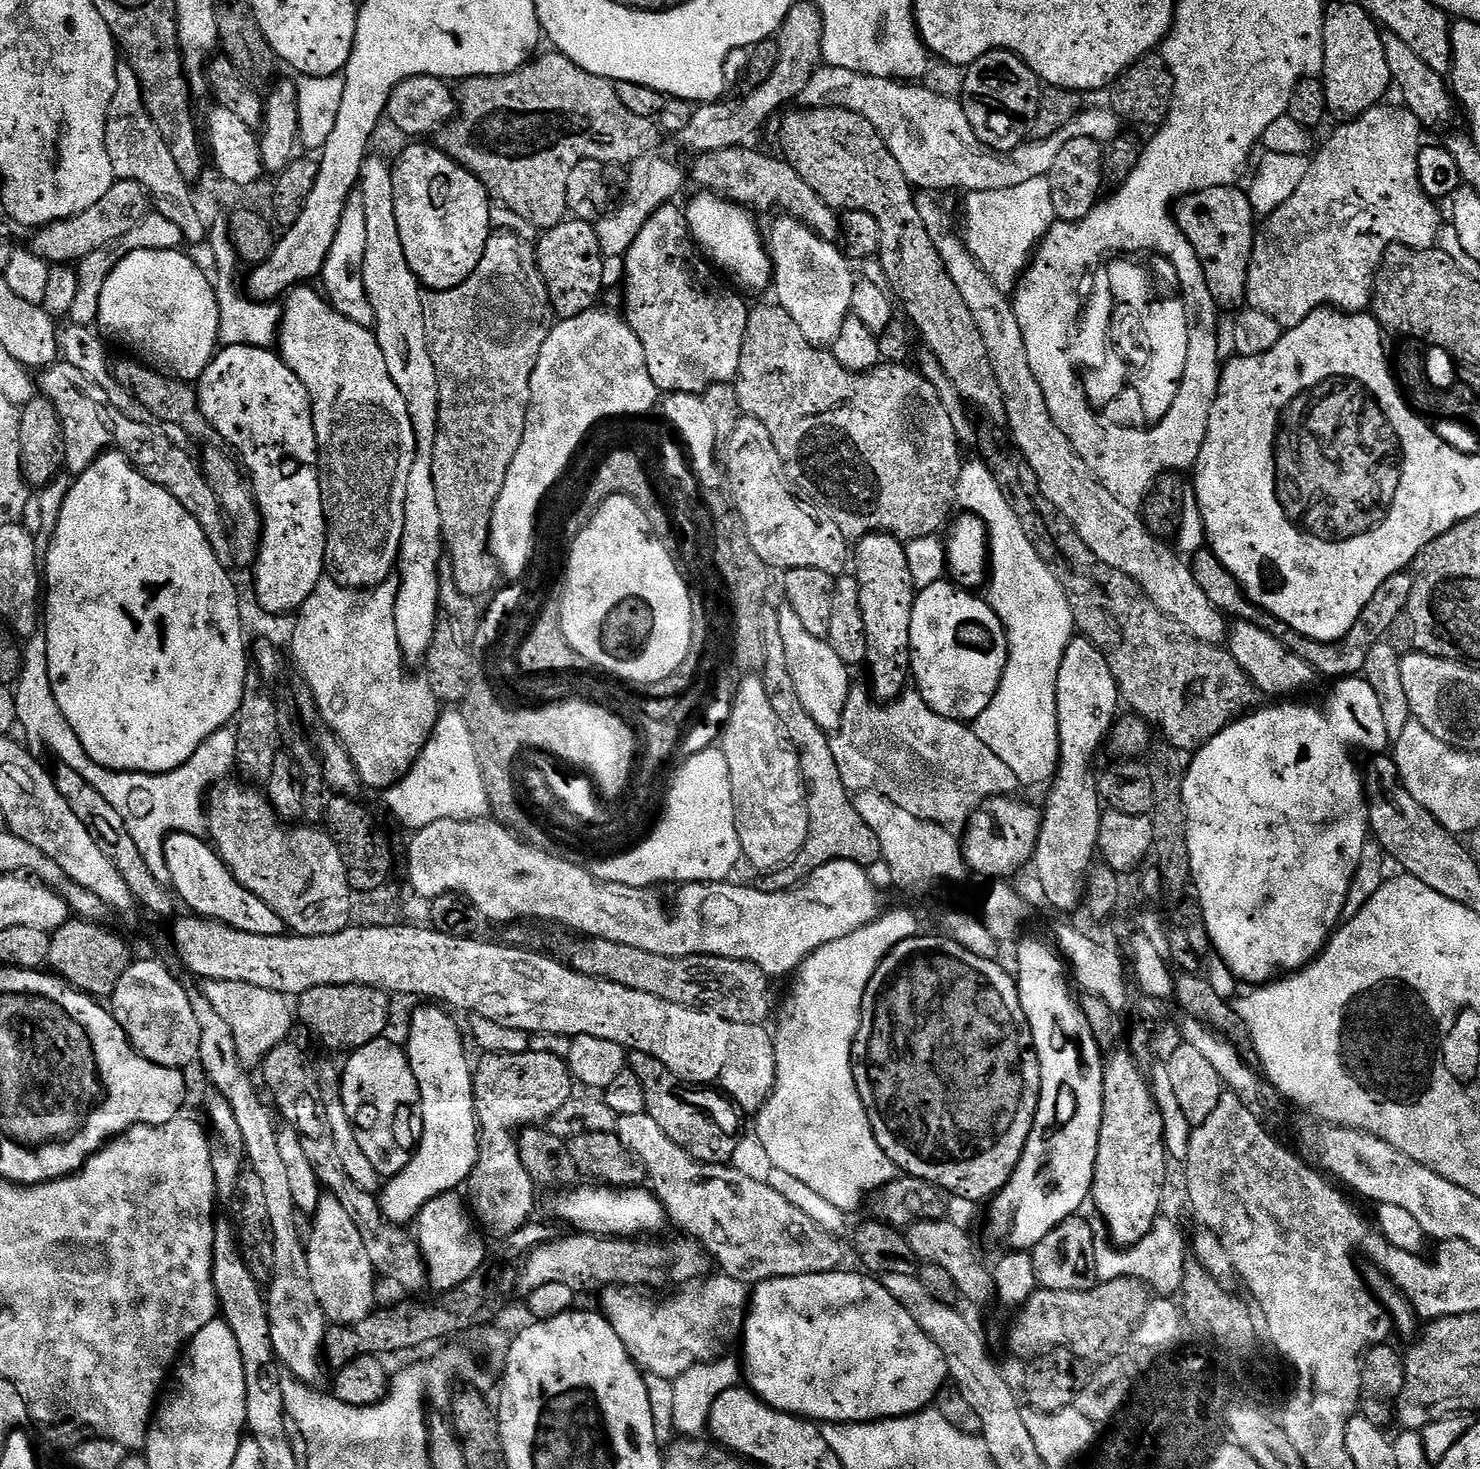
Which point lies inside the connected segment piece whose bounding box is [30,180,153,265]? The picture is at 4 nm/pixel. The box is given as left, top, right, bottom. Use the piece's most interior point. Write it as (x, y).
(126, 204)

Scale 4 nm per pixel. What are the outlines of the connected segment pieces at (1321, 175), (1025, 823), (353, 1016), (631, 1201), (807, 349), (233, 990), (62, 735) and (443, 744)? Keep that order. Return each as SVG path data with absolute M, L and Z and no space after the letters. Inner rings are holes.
M1377 106L1362 115L1349 119L1328 141L1319 145L1318 151L1311 157L1309 173L1302 179L1302 184L1294 192L1292 197L1278 210L1274 210L1271 216L1267 217L1259 225L1256 241L1252 247L1252 265L1248 271L1248 294L1247 303L1253 308L1262 310L1262 314L1270 314L1283 326L1284 329L1293 328L1303 322L1312 312L1320 308L1333 307L1341 312L1351 312L1360 314L1364 308L1373 303L1374 281L1379 273L1380 265L1384 262L1384 253L1392 244L1404 244L1407 248L1430 248L1440 239L1442 229L1442 219L1437 201L1428 196L1422 188L1419 178L1419 157L1422 141L1422 129L1416 115L1408 108L1397 106L1397 108L1384 108Z
M996 796L994 799L986 801L986 803L974 813L971 820L968 821L967 829L962 836L962 847L964 849L964 863L968 865L969 869L971 869L973 873L977 872L977 874L980 876L996 876L992 878L1012 878L1008 876L1014 875L1019 868L1024 868L1027 866L1027 864L1029 867L1029 865L1033 863L1034 857L1036 855L1036 847L1038 846L1038 840L1040 838L1042 812L1039 807L1036 806L1035 808L1034 805L1027 804L1027 802L1024 800L1016 799L1020 798L1013 798L1012 796Z
M362 984L346 986L318 986L314 990L306 990L298 997L298 1020L312 1031L312 1036L324 1048L332 1052L351 1054L356 1049L372 1044L383 1037L387 1028L390 996L378 988L365 988Z
M607 1186L573 1187L559 1193L556 1216L569 1224L569 1229L590 1236L609 1238L640 1238L645 1234L660 1234L664 1224L669 1223L667 1212L651 1191L639 1188L625 1188L623 1191Z
M760 304L749 311L740 374L735 381L738 402L746 416L753 416L755 420L762 422L762 426L766 426L766 430L770 430L770 438L774 438L774 450L778 450L778 458L782 458L784 475L811 503L836 523L838 530L842 530L842 534L850 542L858 542L863 536L872 536L876 532L886 532L905 542L937 535L941 531L939 528L943 529L953 519L952 507L955 509L958 504L956 491L965 461L960 460L960 440L956 437L956 424L952 421L939 390L922 373L904 367L908 366L900 362L884 362L871 372L851 372L846 370L846 366L842 366L842 362L833 358L831 351L810 344L806 334L798 330L794 318L790 318L790 314L786 314L786 310L782 310L779 304Z
M221 980L203 981L202 991L210 998L210 1006L230 1026L234 1033L234 1042L238 1046L240 1060L249 1070L259 1069L264 1057L274 1050L274 1046L285 1043L292 1032L294 1008L289 997L274 990L262 990L262 986L250 986L250 982L222 982Z
M37 630L33 636L27 637L22 648L22 667L20 675L14 685L16 694L16 718L19 727L36 744L49 748L57 757L59 763L70 766L106 802L117 805L122 814L122 822L126 822L126 830L130 830L130 838L134 838L134 846L138 846L138 854L142 854L142 862L158 878L158 882L167 885L170 881L170 870L166 870L164 857L164 840L172 832L201 831L206 816L202 809L206 804L206 797L217 784L229 779L228 771L237 767L236 751L238 738L235 727L220 728L180 768L173 772L115 772L109 768L98 766L86 754L82 742L78 742L78 734L66 722L62 710L58 710L58 702L54 698L54 690L48 673L48 651L43 631Z
M459 710L441 711L436 731L412 769L383 796L393 818L411 830L425 828L439 820L482 820L489 815L488 788L467 720Z

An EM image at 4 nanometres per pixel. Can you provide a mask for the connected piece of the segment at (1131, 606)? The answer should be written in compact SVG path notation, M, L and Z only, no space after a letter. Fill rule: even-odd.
M984 432L980 436L980 448L987 457L988 469L994 474L994 482L1002 486L1002 494L1010 502L1014 514L1018 514L1018 522L1022 522L1022 530L1026 530L1026 538L1038 550L1038 554L1052 567L1052 572L1058 578L1062 590L1072 607L1074 622L1079 635L1085 640L1089 640L1106 658L1106 666L1110 674L1114 674L1116 684L1120 687L1120 699L1125 705L1128 704L1135 715L1148 721L1149 725L1158 727L1164 731L1164 736L1169 745L1174 748L1181 748L1187 752L1195 753L1197 748L1201 748L1206 742L1210 742L1214 737L1226 730L1233 722L1242 716L1247 716L1261 703L1262 693L1254 686L1254 682L1238 666L1238 662L1233 658L1227 647L1207 644L1194 634L1190 634L1174 618L1162 614L1158 606L1139 586L1136 585L1122 570L1114 570L1082 542L1078 530L1046 498L1046 493L1042 490L1042 482L1038 482L1038 474L1030 470L1030 466L1019 454L1012 456L996 456L1000 448L996 445L996 440L990 433Z

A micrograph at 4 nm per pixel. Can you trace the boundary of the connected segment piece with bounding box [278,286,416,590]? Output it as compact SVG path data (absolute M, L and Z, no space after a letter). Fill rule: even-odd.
M297 286L287 293L282 304L280 317L280 334L278 337L278 354L298 374L298 382L306 386L308 397L312 403L312 417L314 418L314 432L320 447L320 489L322 490L322 506L324 517L328 523L328 554L327 563L330 565L331 575L347 588L367 590L377 588L386 582L397 571L402 546L402 530L406 522L406 481L410 479L410 468L414 466L416 457L416 435L410 414L406 410L406 398L394 386L394 378L390 378L390 370L386 370L386 358L382 354L382 346L378 346L378 338L371 328L358 326L358 322L350 322L340 311L332 307L331 303L312 286Z

